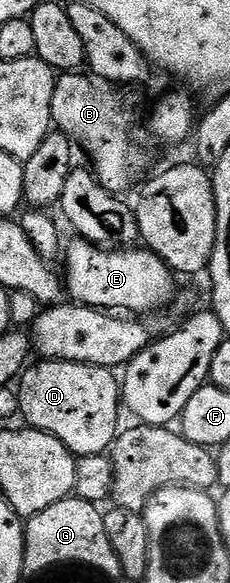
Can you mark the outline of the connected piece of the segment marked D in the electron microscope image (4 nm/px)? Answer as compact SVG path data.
M36 361L36 366L24 369L17 382L19 414L32 430L40 430L65 444L72 454L107 454L118 430L118 410L121 405L121 382L114 369L105 366L90 366L84 362Z

